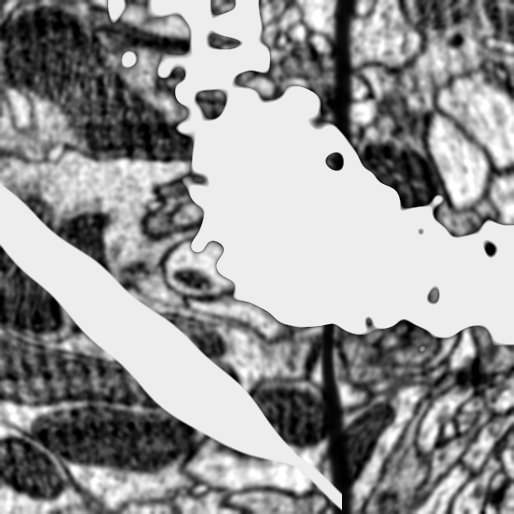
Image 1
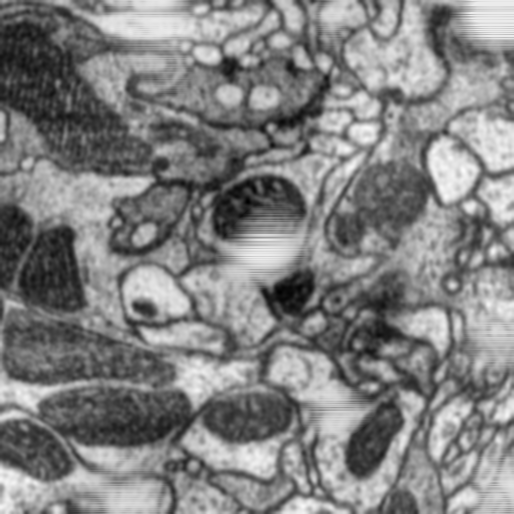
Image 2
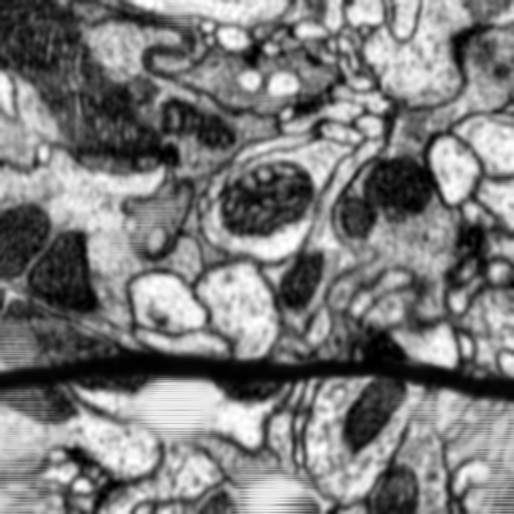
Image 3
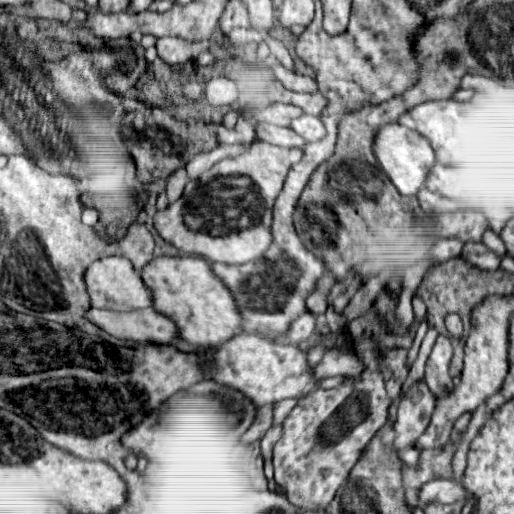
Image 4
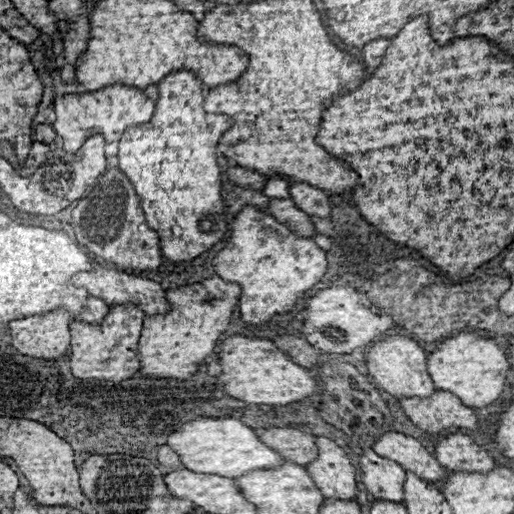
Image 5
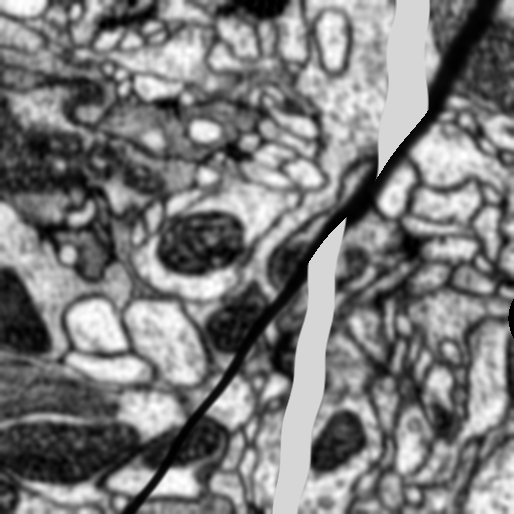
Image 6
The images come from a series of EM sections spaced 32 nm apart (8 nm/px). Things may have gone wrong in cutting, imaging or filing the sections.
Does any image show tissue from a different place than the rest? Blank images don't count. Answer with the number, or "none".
5

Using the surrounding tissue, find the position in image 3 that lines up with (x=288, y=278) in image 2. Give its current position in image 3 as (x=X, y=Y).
(x=297, y=268)

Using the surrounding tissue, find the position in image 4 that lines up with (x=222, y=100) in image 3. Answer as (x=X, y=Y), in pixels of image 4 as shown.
(x=170, y=111)

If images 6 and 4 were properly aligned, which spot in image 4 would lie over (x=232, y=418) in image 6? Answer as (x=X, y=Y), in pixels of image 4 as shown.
(x=264, y=393)

